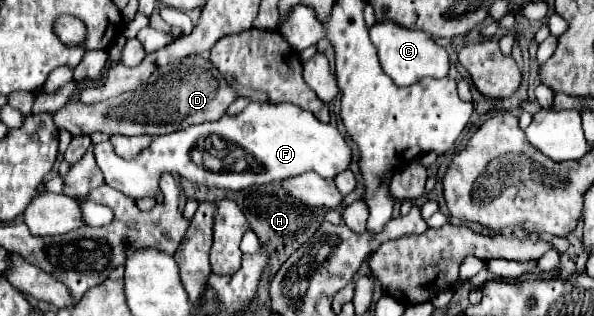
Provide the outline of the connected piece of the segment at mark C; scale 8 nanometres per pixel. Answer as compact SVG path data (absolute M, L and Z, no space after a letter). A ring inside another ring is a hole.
M377 21L371 29L371 41L379 51L379 59L381 59L381 67L383 71L401 87L413 85L417 81L421 81L423 77L445 77L449 71L449 55L447 51L437 45L427 33L423 31L413 31L407 29L399 23L393 21Z

